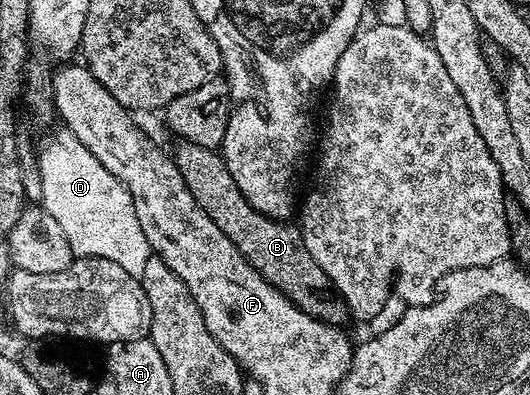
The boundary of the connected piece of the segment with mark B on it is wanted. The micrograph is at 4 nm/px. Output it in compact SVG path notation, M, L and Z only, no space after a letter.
M183 141L175 145L176 164L194 201L198 201L206 217L210 217L210 221L214 221L214 225L218 225L218 229L222 229L222 233L226 233L226 237L234 241L238 253L246 257L248 264L295 307L302 309L302 313L310 313L310 317L333 325L349 322L344 298L336 292L330 277L322 273L322 265L318 265L318 261L310 257L310 249L306 249L299 226L292 221L271 219L258 213L258 209L254 209L254 205L250 205L246 197L242 197L242 189L234 185L234 177L230 177L230 169L226 169L224 156L219 150Z

